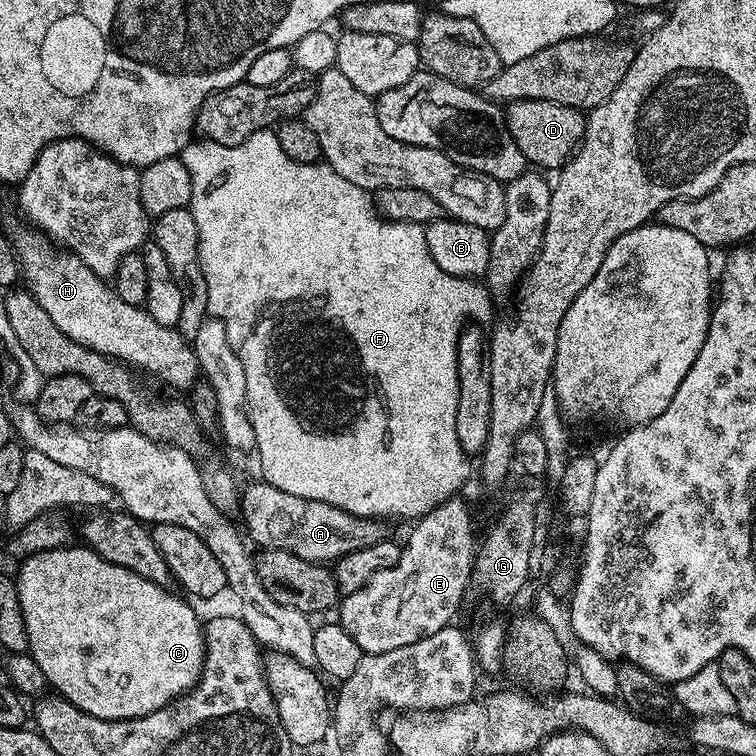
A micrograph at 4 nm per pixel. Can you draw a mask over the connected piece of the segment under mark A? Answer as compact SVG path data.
M263 482L245 487L240 492L239 508L240 516L244 519L243 531L257 549L286 550L315 564L327 565L354 550L362 550L362 546L387 540L390 536L380 520L366 520L363 516L355 516L326 502L298 498L298 494L286 494L286 490L278 490Z

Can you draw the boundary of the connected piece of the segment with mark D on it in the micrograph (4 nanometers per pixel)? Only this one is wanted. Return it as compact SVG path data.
M513 100L504 108L504 121L514 142L518 142L518 150L522 150L529 165L540 170L559 170L572 159L584 141L585 119L585 113L579 108L545 100Z

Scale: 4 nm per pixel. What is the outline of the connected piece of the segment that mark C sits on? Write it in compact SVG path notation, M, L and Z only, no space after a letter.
M65 546L36 552L33 556L24 556L19 561L20 573L15 573L14 579L18 590L18 602L22 606L22 618L26 622L26 634L28 635L28 652L38 662L45 681L52 684L57 693L65 700L70 701L78 710L90 714L94 718L103 720L133 720L139 716L150 714L162 706L171 704L184 693L189 692L194 685L200 682L200 671L204 665L204 624L196 617L196 612L187 604L189 601L183 595L175 596L163 584L155 584L138 574L134 570L126 570L126 566L118 566L114 562L106 562L106 558L99 556L87 546L72 548Z

